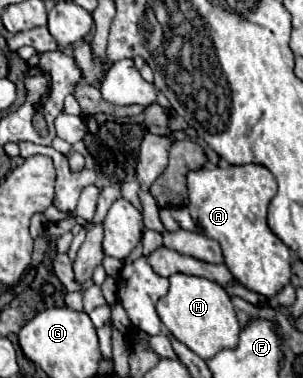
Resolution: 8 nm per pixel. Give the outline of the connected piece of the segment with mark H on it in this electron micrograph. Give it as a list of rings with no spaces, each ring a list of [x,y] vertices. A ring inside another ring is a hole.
[[[173,274],[169,284],[169,294],[157,302],[156,311],[161,322],[179,342],[183,342],[203,360],[209,360],[223,348],[235,346],[239,342],[239,320],[223,286],[207,278],[185,274]]]

